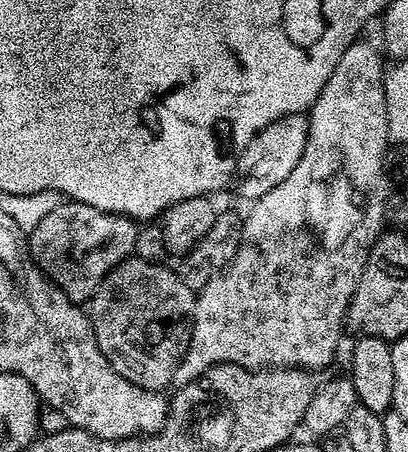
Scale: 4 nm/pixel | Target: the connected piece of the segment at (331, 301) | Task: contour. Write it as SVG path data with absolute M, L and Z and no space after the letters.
M358 39L354 41L352 45L347 47L347 51L343 51L343 55L339 59L339 63L335 67L335 71L331 75L331 79L327 81L323 91L319 95L319 99L316 103L313 104L313 108L310 109L307 114L309 119L309 135L307 137L307 147L303 151L303 159L299 161L298 166L295 167L295 171L291 171L291 175L287 175L287 179L283 179L283 183L279 183L279 187L271 187L271 191L267 191L267 195L263 195L257 201L252 202L250 209L253 210L250 211L249 218L246 219L245 225L243 221L243 224L239 229L241 234L241 242L239 243L239 251L235 255L235 259L231 264L228 265L228 267L225 269L225 272L221 273L220 276L214 279L214 281L208 281L204 288L202 288L196 294L197 306L195 307L195 315L193 316L193 338L187 347L187 355L183 355L181 366L177 368L175 375L173 376L174 386L180 387L191 383L195 379L199 379L202 377L202 375L205 374L205 372L207 372L207 370L212 368L213 365L241 365L245 369L252 369L254 371L264 369L266 367L272 367L274 369L308 369L310 371L322 371L321 369L327 368L328 365L332 363L333 356L336 355L337 348L339 348L341 345L341 329L343 333L345 316L349 310L351 299L355 295L355 287L363 275L365 264L369 258L369 252L373 250L373 245L377 242L378 237L380 237L383 232L383 226L381 226L381 224L383 224L385 221L385 200L387 200L389 197L389 181L387 178L385 178L385 152L391 148L391 142L389 139L389 120L387 119L387 103L385 102L386 70L384 68L381 69L382 54L379 52L379 49L378 53L379 54L377 54L376 47L373 45L368 45L368 43L365 42L365 39Z

